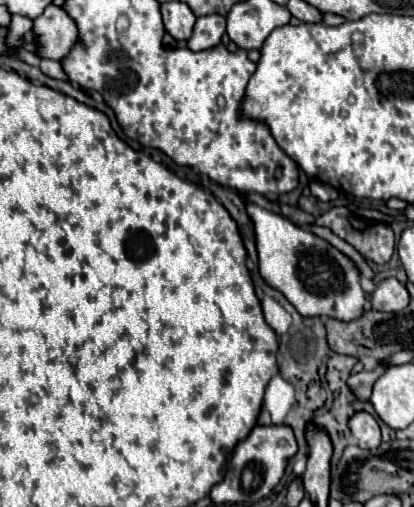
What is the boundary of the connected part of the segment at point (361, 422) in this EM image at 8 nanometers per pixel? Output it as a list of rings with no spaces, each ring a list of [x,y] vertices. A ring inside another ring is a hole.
[[[357,411],[349,419],[347,425],[349,425],[351,435],[357,439],[357,445],[361,449],[375,449],[375,447],[379,447],[381,431],[379,431],[379,425],[377,425],[373,415],[369,415],[367,411]]]

